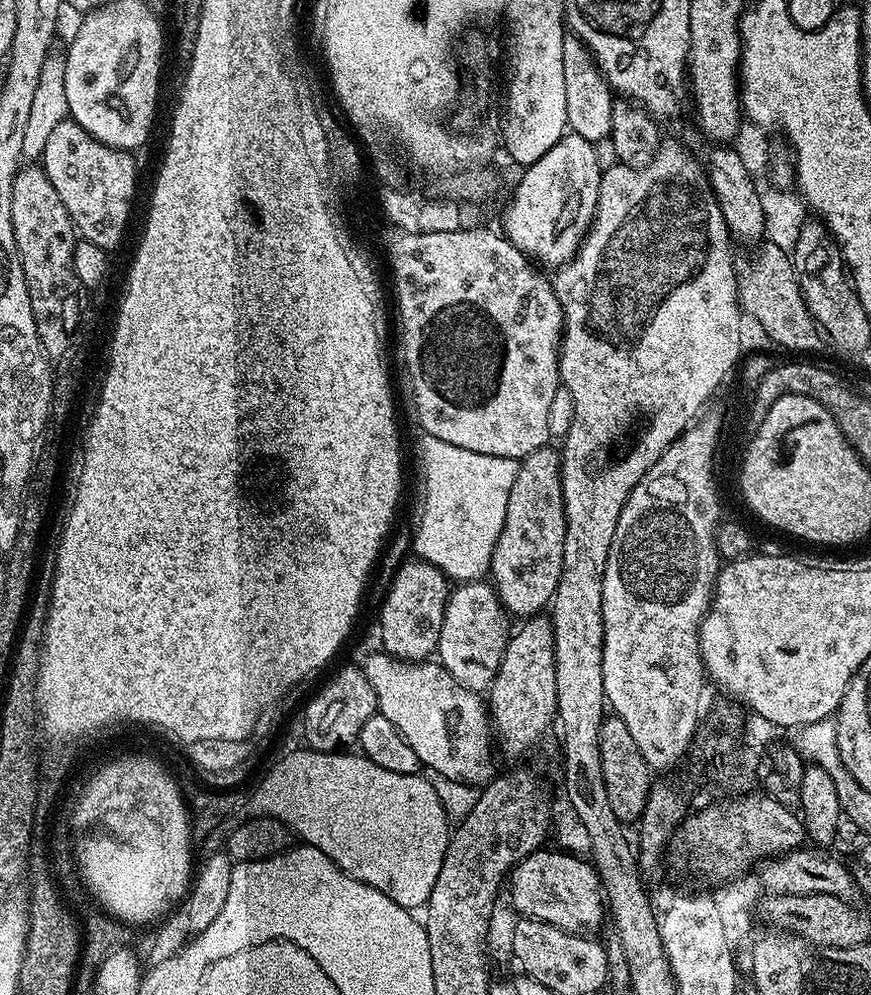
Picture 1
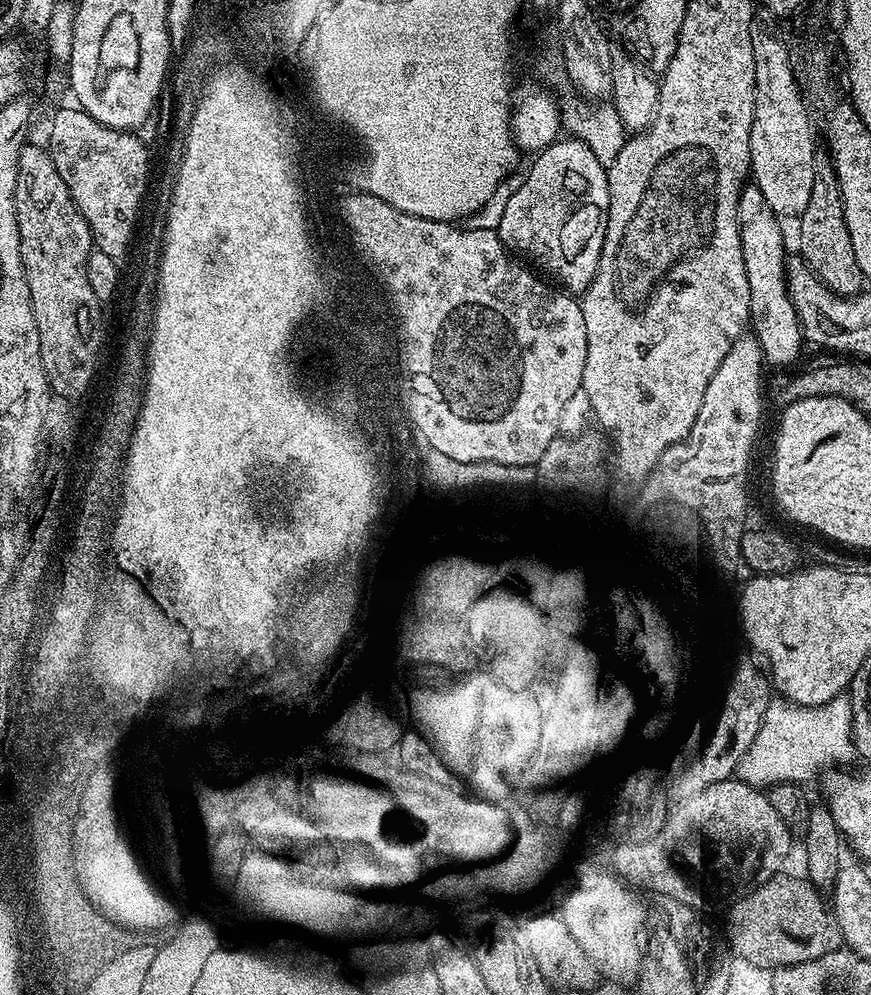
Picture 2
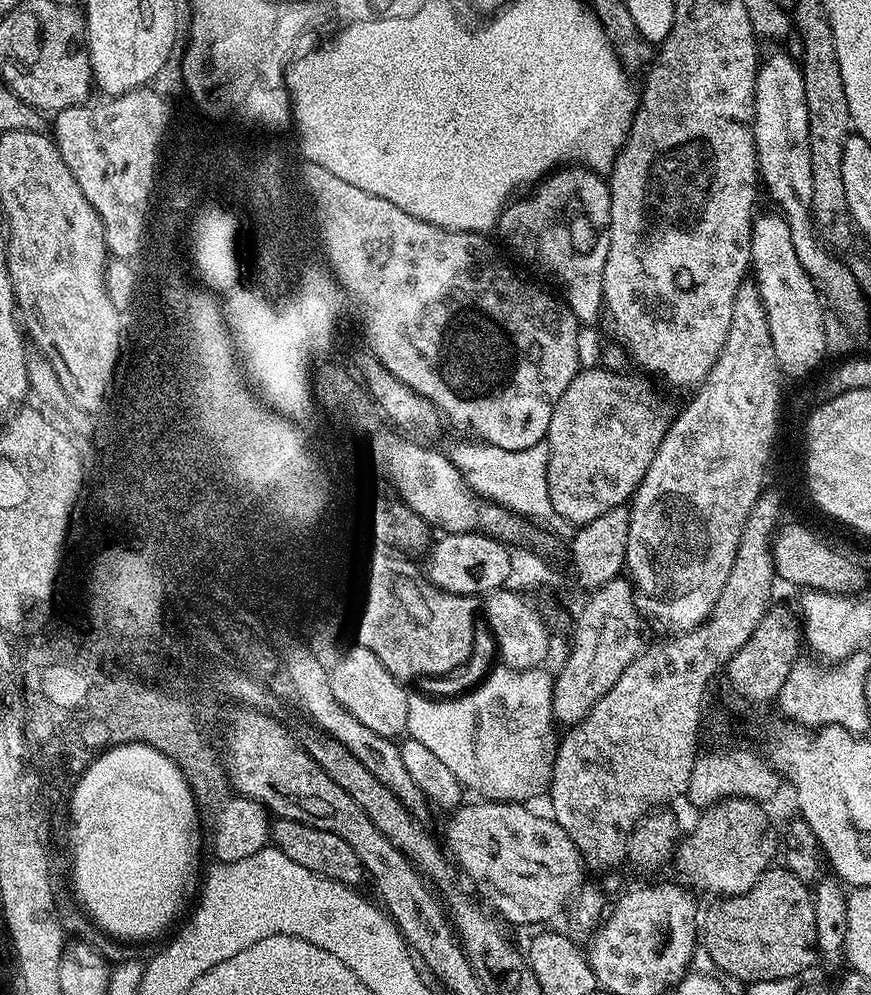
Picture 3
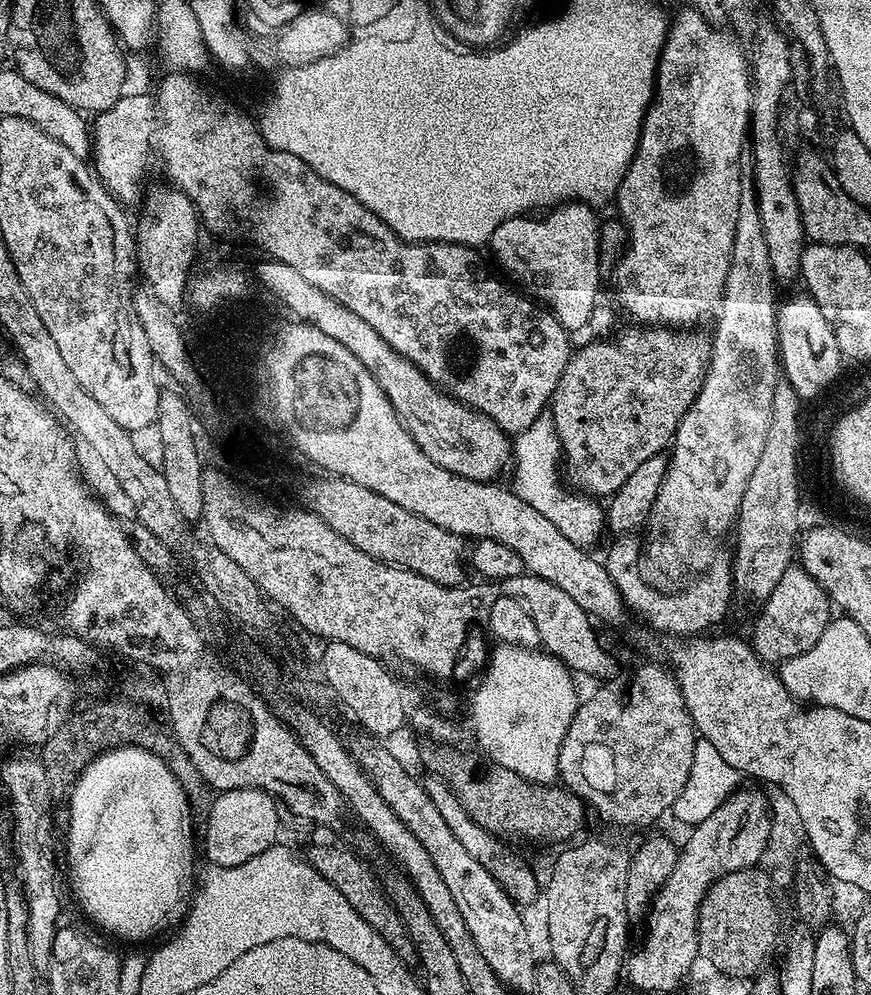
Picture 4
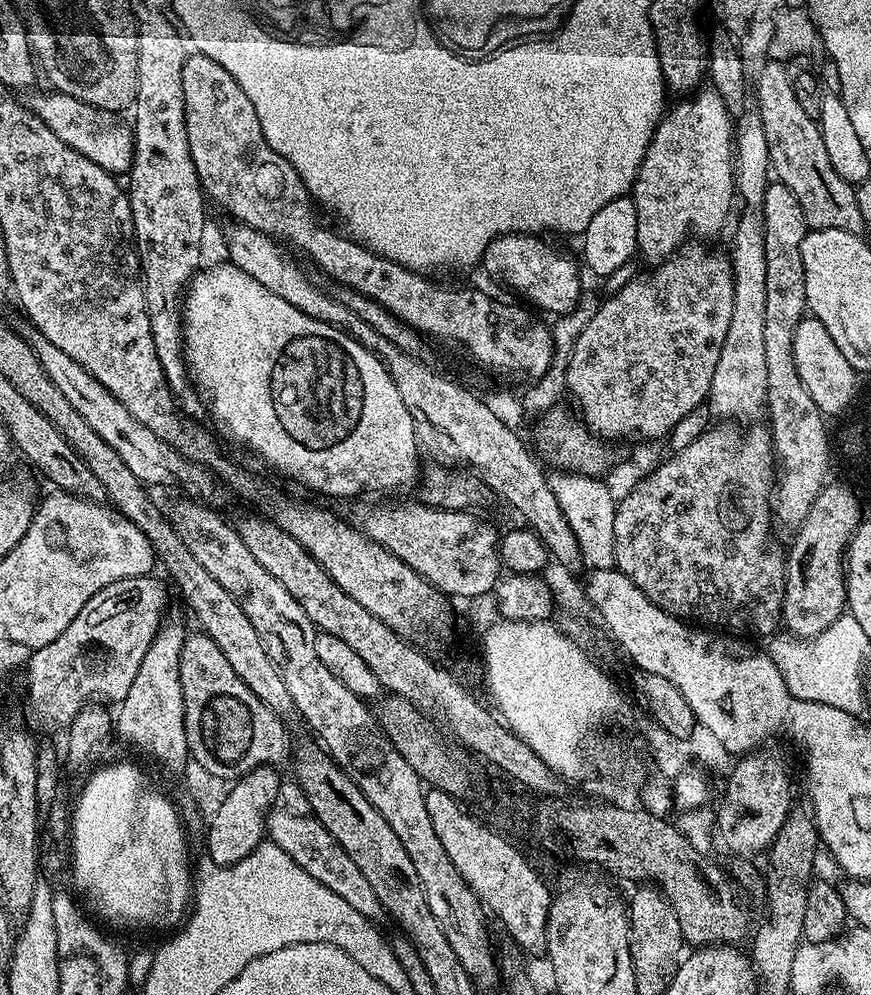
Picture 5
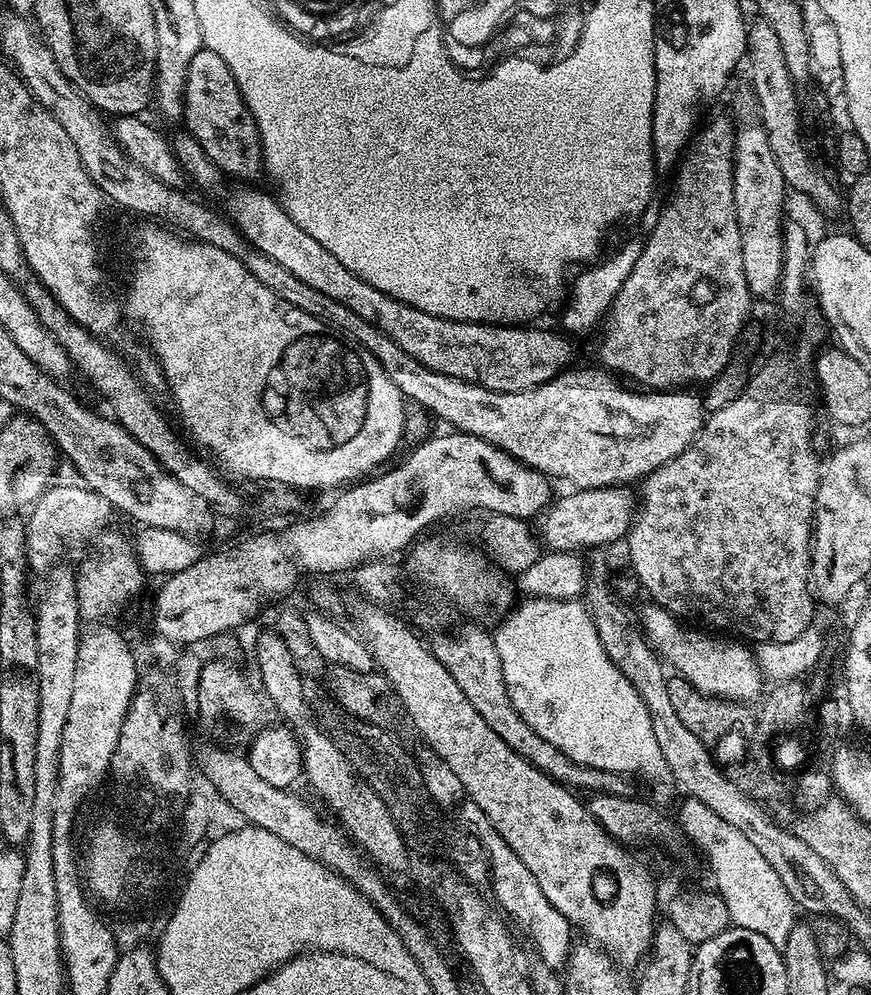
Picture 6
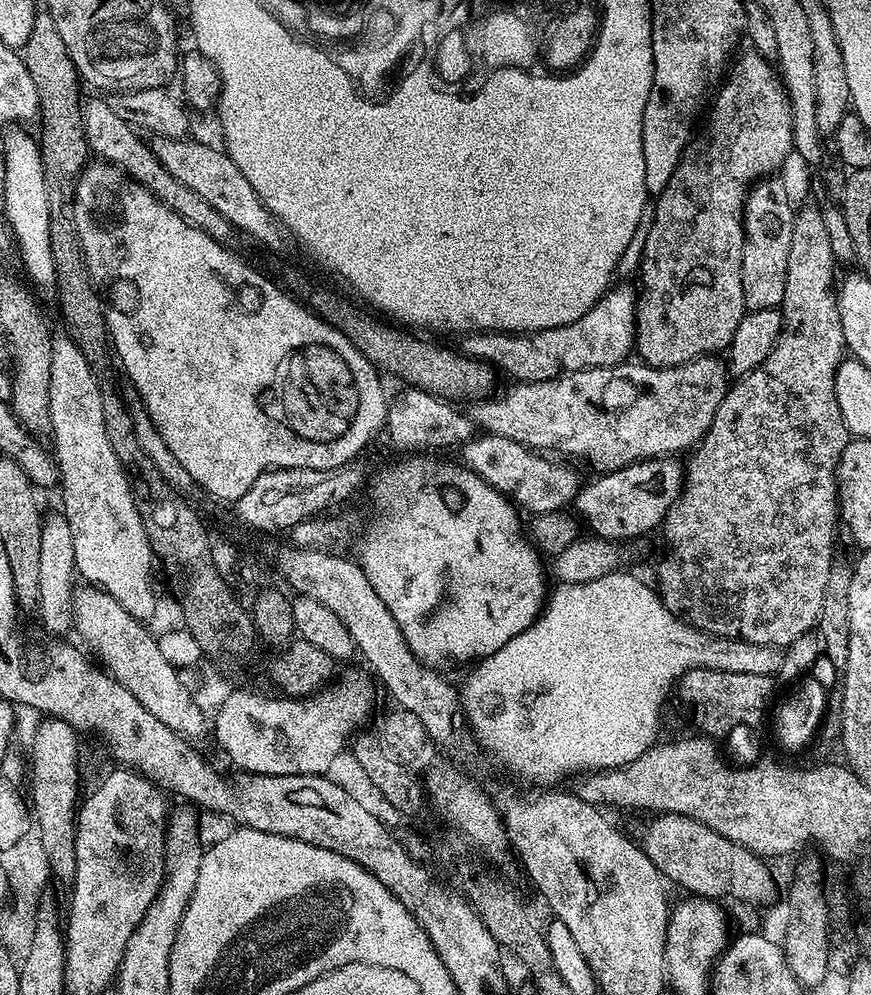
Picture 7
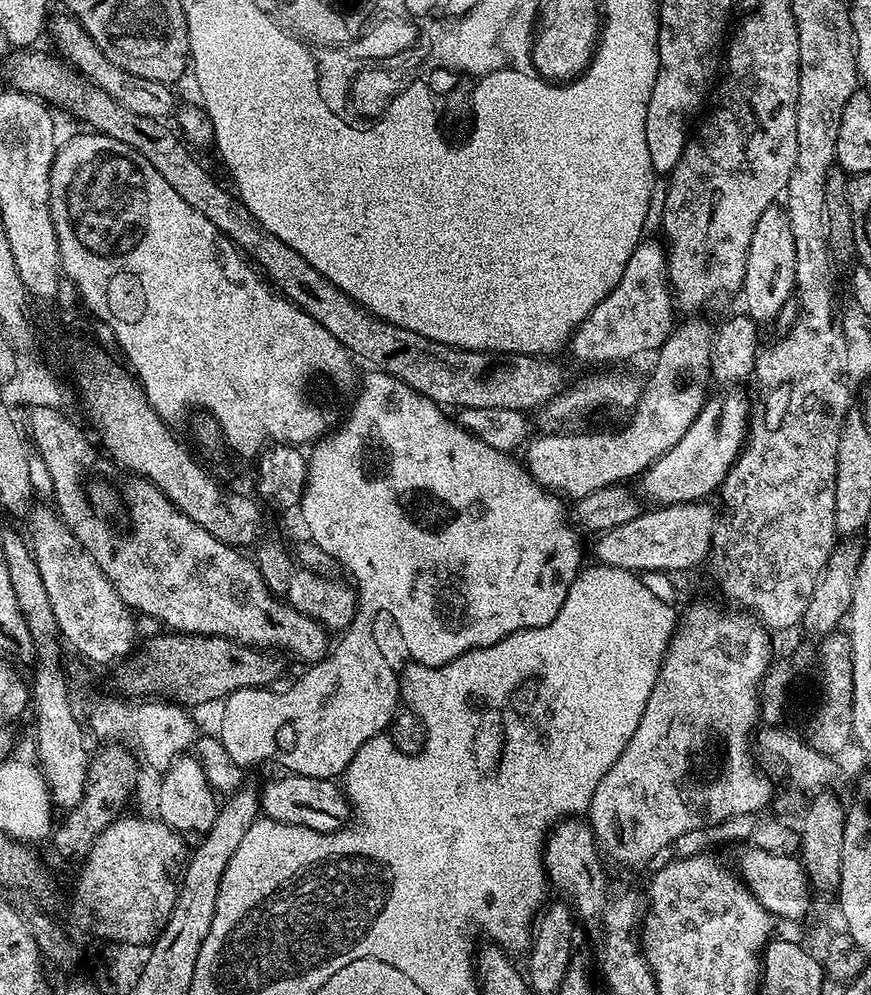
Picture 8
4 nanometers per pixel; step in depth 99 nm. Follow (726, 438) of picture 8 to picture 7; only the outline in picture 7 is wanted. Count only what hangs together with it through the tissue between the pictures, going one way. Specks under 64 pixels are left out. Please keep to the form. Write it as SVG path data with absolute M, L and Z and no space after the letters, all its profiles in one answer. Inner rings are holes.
M657 458L654 460L639 460L636 464L627 464L613 472L597 475L583 485L576 493L574 501L574 512L586 525L587 531L593 536L600 536L603 540L615 540L625 542L632 540L635 536L644 536L663 525L664 519L668 517L668 511L676 505L680 499L680 490L684 486L684 473L686 471L683 463L679 464L676 458Z

